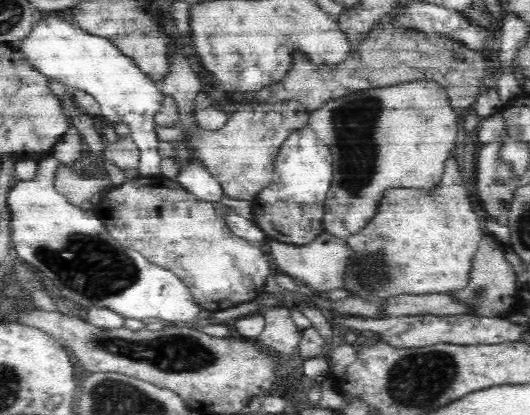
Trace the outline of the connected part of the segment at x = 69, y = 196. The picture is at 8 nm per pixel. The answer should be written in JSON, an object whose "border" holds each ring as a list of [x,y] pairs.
{"border":[[[60,166],[55,171],[54,185],[63,196],[73,205],[79,207],[87,198],[101,192],[104,188],[112,187],[109,178],[95,178],[95,176],[81,176],[71,166],[71,169]]]}

